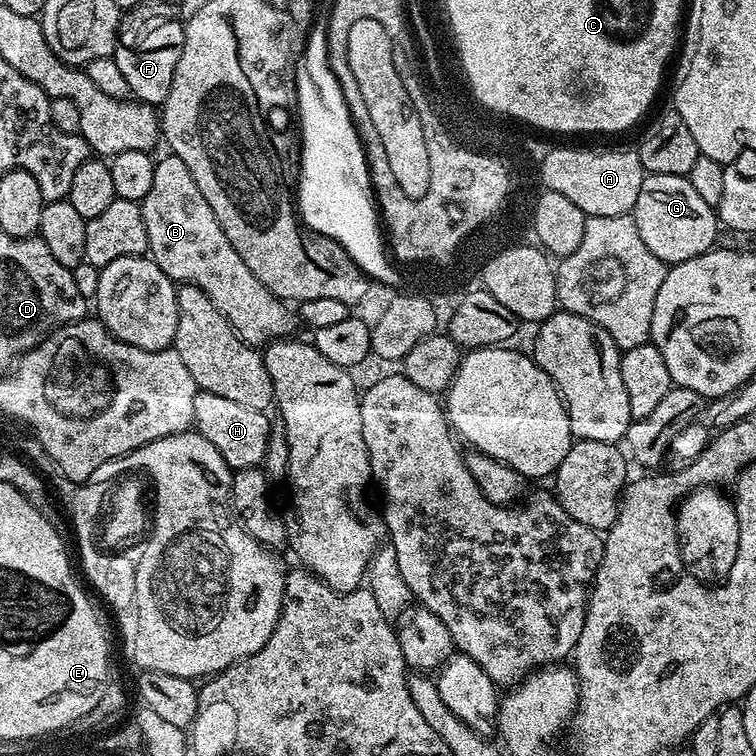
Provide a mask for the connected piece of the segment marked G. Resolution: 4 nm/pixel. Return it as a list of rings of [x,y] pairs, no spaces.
[[[645,175],[642,190],[638,190],[638,202],[632,207],[630,215],[636,221],[638,234],[642,234],[642,242],[650,246],[650,254],[668,266],[710,252],[717,243],[717,213],[694,191],[687,176]]]

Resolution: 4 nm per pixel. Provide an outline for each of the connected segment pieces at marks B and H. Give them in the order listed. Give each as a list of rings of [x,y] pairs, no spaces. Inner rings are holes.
[[[164,154],[156,160],[154,183],[146,198],[139,201],[142,210],[142,222],[146,222],[146,238],[148,239],[147,255],[177,285],[193,284],[214,302],[214,306],[230,322],[232,329],[246,343],[253,346],[267,346],[273,340],[288,338],[298,325],[287,303],[281,300],[254,274],[250,274],[250,266],[238,258],[238,250],[230,246],[230,238],[218,226],[218,218],[214,218],[214,210],[210,210],[210,202],[202,198],[202,190],[198,190],[198,182],[190,178],[190,170],[186,170],[186,162],[171,154]]]
[[[200,390],[194,398],[192,422],[195,431],[224,455],[228,467],[239,470],[263,465],[273,423],[268,415],[267,411],[254,410],[254,406],[242,406],[239,402],[233,402],[231,398],[222,398],[222,394],[210,394]]]

